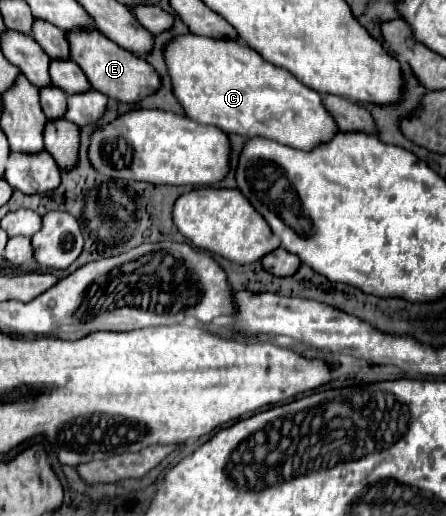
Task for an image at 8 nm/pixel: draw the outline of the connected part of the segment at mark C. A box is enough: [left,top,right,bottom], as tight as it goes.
[166,35,340,151]

